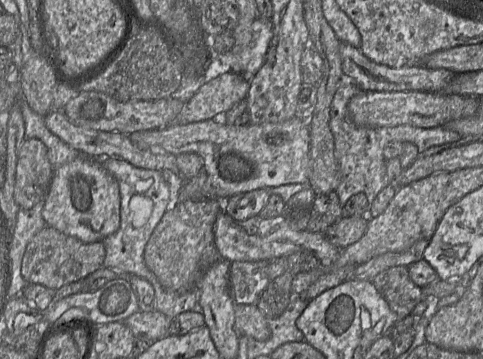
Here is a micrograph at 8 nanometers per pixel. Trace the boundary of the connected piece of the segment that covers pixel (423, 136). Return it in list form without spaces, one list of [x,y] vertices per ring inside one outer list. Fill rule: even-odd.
[[[341,80],[330,109],[330,129],[334,136],[335,157],[341,174],[341,181],[336,189],[341,207],[346,204],[351,196],[357,193],[365,193],[369,203],[372,203],[379,192],[390,185],[386,170],[386,159],[383,155],[383,149],[389,142],[413,143],[418,147],[419,152],[422,152],[430,147],[461,139],[459,133],[445,125],[434,128],[420,128],[411,125],[379,128],[358,126],[349,116],[348,103],[353,96],[361,91],[353,80]]]

